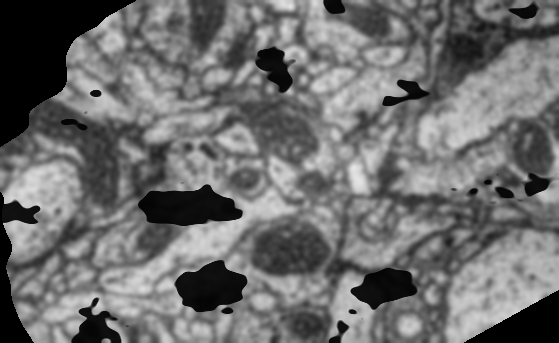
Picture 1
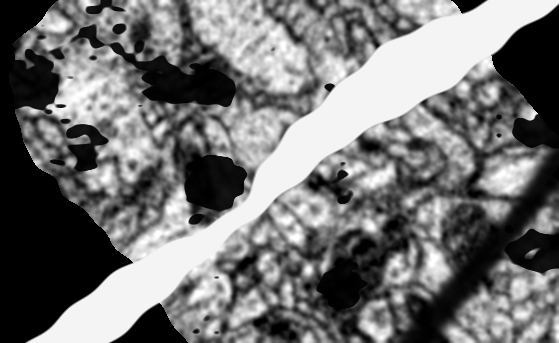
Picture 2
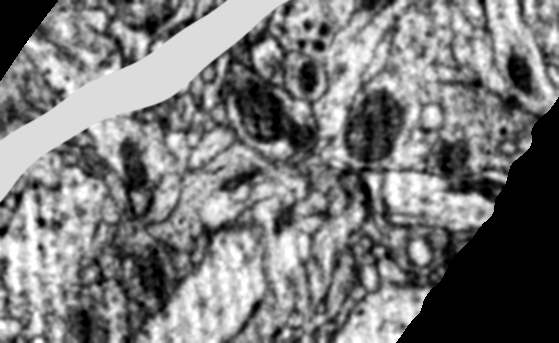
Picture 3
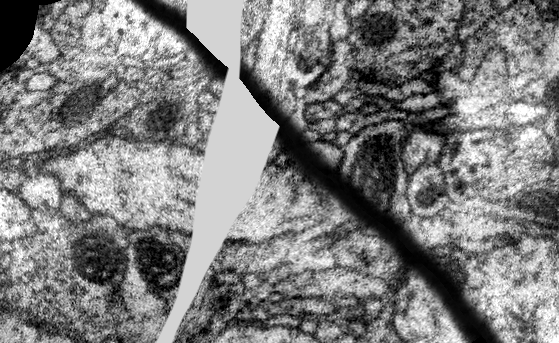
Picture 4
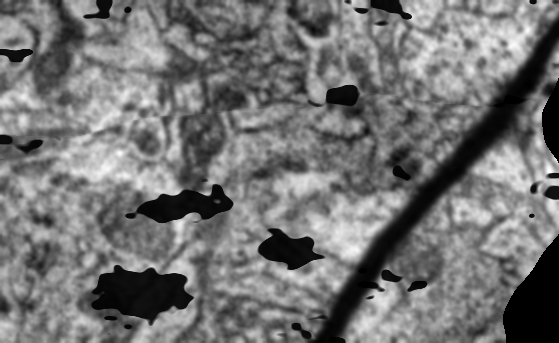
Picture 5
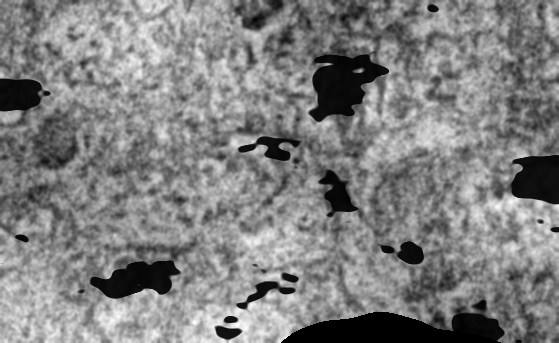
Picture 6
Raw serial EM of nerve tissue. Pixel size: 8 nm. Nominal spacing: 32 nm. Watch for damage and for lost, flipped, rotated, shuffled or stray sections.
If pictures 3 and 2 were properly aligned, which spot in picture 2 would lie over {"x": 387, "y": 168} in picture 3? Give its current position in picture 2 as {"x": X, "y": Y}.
{"x": 489, "y": 201}

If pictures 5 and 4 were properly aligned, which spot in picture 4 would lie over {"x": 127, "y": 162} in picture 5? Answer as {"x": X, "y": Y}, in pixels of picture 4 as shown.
{"x": 445, "y": 215}

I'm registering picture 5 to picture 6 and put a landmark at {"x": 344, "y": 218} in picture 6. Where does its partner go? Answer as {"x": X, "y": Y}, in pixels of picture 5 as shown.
{"x": 198, "y": 250}

